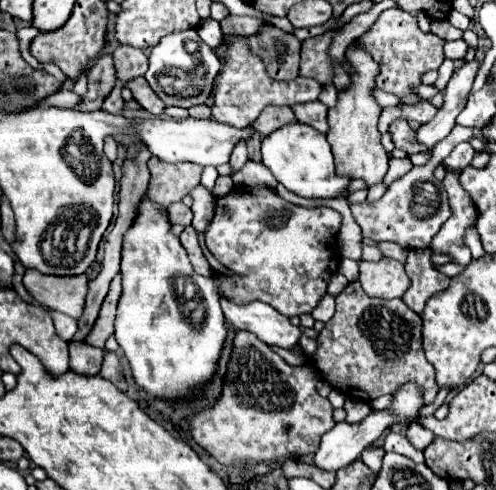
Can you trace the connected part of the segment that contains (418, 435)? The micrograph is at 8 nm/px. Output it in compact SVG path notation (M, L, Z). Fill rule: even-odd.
M412 422L412 424L408 426L408 430L406 430L406 438L408 438L408 442L410 442L416 450L424 450L424 448L434 440L434 434L432 434L430 430L422 428L420 424Z

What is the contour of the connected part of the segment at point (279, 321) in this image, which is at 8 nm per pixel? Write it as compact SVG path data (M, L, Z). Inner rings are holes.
M222 298L222 310L226 320L240 330L248 330L256 334L268 346L278 346L292 350L300 342L300 328L294 326L286 316L276 312L270 304L254 300L250 304L232 304Z

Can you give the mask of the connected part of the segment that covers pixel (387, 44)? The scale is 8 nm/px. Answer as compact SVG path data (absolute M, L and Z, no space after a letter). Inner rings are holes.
M400 8L384 10L374 22L374 26L358 40L362 48L366 48L372 54L372 58L380 64L380 76L376 78L378 88L400 96L406 104L418 100L418 94L412 90L412 86L420 84L420 76L428 70L440 68L440 64L444 62L444 40L434 34L424 34L418 28L416 18Z

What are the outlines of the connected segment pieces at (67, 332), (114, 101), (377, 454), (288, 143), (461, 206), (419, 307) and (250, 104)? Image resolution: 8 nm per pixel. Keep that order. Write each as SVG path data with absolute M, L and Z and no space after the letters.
M48 310L50 312L50 316L52 316L52 320L54 320L54 326L56 326L56 332L58 332L58 336L62 338L62 340L66 340L66 342L70 342L72 340L72 336L76 334L76 320L74 318L70 318L70 316L66 316L66 314L60 314L60 312L52 312L52 310Z
M116 84L114 90L106 96L106 100L104 100L104 104L102 104L102 110L104 110L104 112L110 112L110 114L120 114L120 112L122 112L124 100L122 100L120 92L122 92L122 86Z
M383 448L375 450L365 450L361 454L361 460L374 472L377 473L381 468L382 458L385 454Z
M288 124L262 140L262 162L274 178L290 192L302 198L338 198L348 192L350 176L340 176L332 158L330 144L324 134L318 134L306 124Z
M448 170L444 178L444 188L448 192L448 202L452 216L444 222L440 232L432 240L432 250L446 252L454 258L456 264L470 264L470 248L464 244L464 232L476 222L476 204L472 196L462 188L458 180L460 172Z
M410 250L406 262L406 274L410 276L412 284L404 294L404 302L416 314L422 314L430 296L448 288L450 278L430 264L430 250Z
M234 40L228 50L222 56L224 66L220 76L214 82L214 106L212 106L212 118L224 124L234 124L236 128L250 126L260 112L266 106L294 106L294 104L304 104L304 102L314 102L318 100L318 94L322 86L316 80L298 76L292 82L282 82L274 80L266 74L264 62L258 54L252 54L248 44Z

